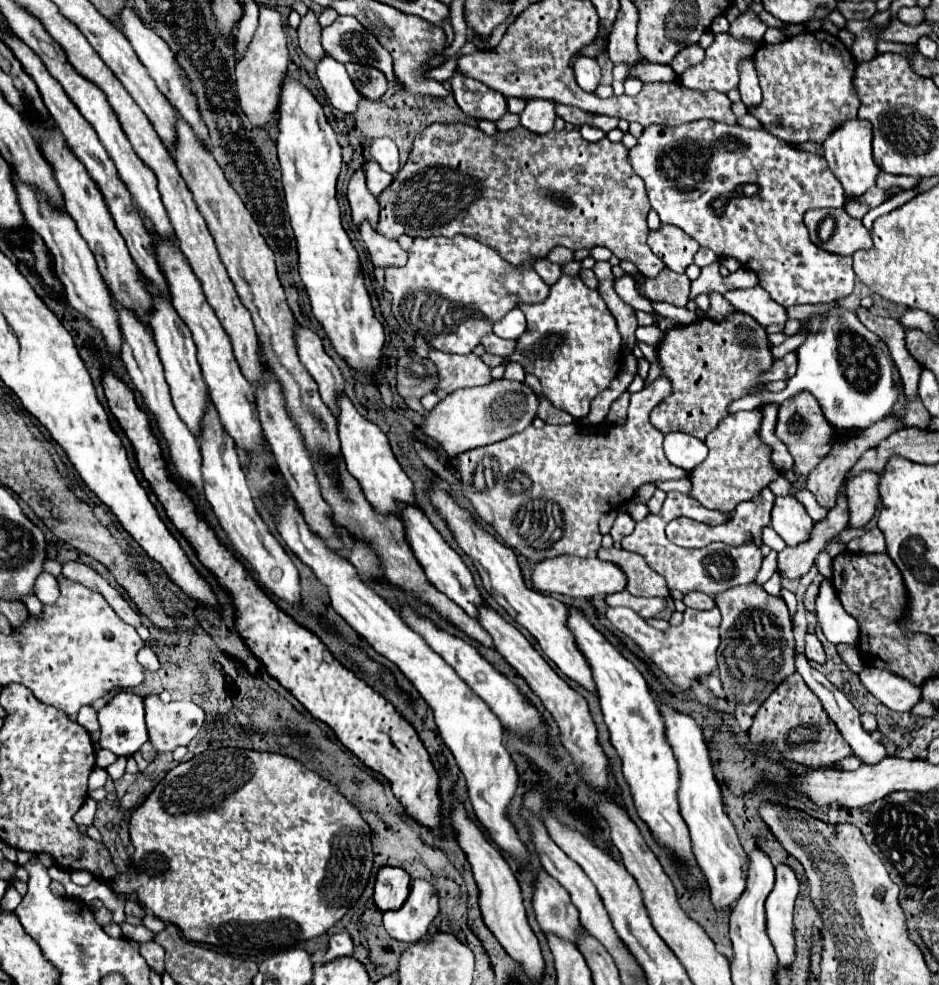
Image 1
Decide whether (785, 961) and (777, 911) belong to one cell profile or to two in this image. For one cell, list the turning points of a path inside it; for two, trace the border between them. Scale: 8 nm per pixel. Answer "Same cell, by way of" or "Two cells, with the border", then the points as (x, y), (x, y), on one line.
Same cell, by way of (782, 936)

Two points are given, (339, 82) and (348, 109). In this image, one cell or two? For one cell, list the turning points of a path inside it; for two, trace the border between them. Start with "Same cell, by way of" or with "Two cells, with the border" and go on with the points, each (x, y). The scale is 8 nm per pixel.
Same cell, by way of (339, 96)

